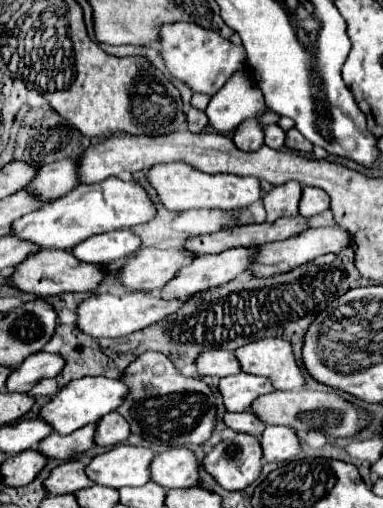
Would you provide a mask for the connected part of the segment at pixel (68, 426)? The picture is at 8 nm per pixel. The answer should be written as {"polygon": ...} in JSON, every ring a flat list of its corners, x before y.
{"polygon":[[87,376,87,378,71,380,39,410,39,418,47,422,57,434,71,434,73,430,87,426,87,424,95,424,105,414,117,410,125,394,127,394,127,386,123,380,113,380,105,376,95,376,95,378]]}

